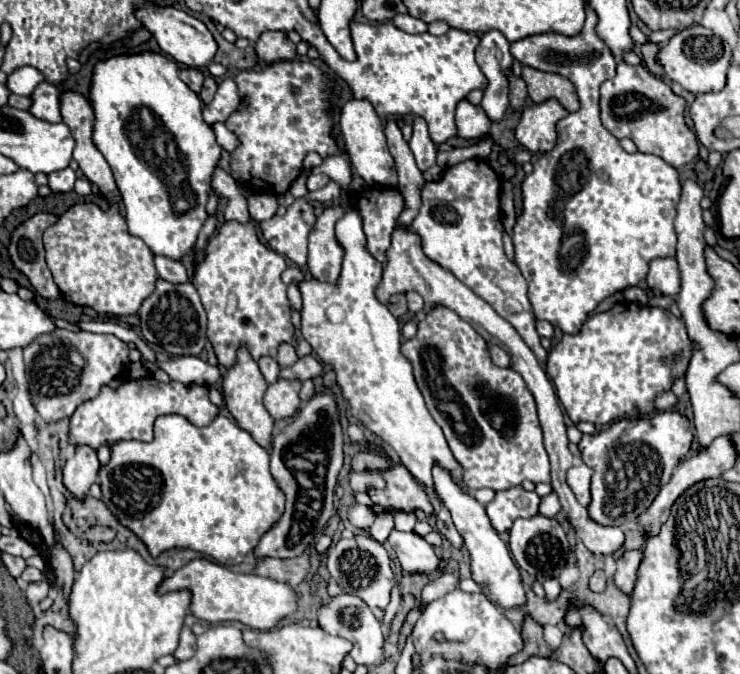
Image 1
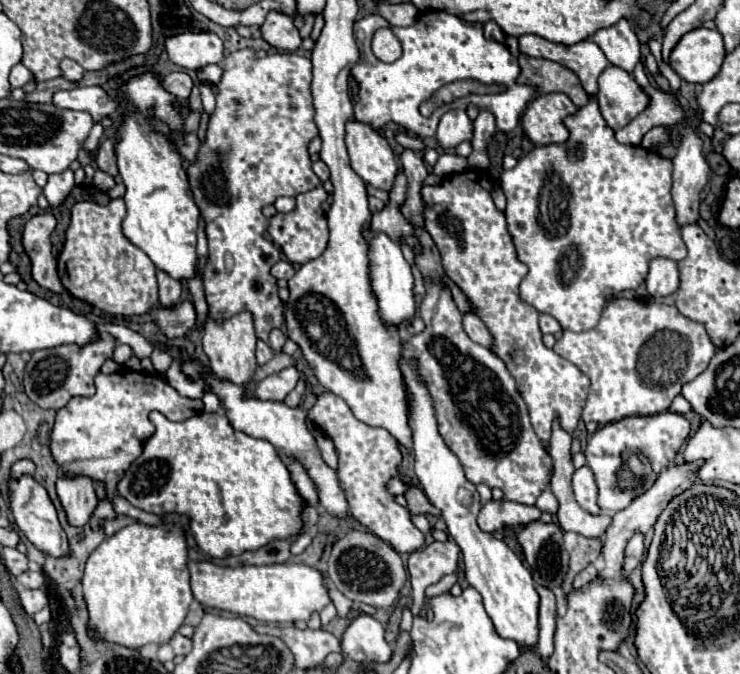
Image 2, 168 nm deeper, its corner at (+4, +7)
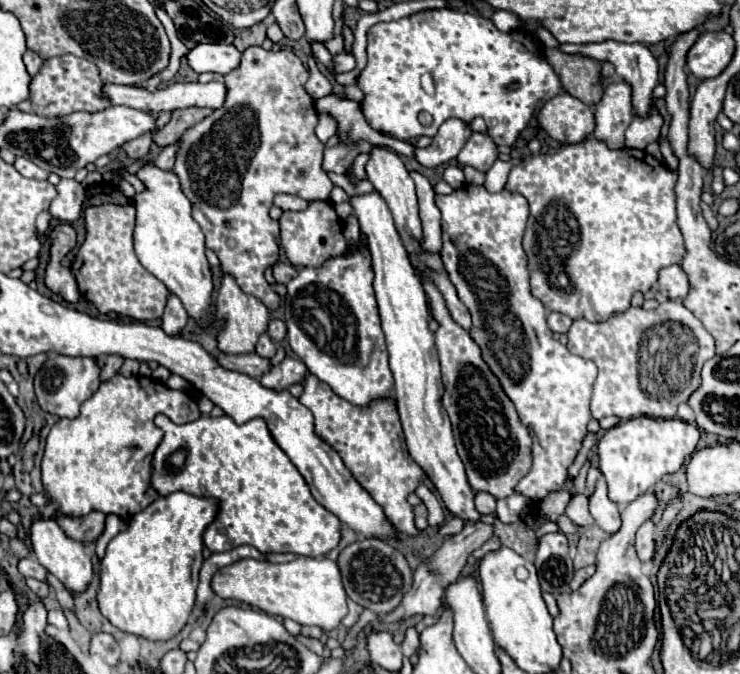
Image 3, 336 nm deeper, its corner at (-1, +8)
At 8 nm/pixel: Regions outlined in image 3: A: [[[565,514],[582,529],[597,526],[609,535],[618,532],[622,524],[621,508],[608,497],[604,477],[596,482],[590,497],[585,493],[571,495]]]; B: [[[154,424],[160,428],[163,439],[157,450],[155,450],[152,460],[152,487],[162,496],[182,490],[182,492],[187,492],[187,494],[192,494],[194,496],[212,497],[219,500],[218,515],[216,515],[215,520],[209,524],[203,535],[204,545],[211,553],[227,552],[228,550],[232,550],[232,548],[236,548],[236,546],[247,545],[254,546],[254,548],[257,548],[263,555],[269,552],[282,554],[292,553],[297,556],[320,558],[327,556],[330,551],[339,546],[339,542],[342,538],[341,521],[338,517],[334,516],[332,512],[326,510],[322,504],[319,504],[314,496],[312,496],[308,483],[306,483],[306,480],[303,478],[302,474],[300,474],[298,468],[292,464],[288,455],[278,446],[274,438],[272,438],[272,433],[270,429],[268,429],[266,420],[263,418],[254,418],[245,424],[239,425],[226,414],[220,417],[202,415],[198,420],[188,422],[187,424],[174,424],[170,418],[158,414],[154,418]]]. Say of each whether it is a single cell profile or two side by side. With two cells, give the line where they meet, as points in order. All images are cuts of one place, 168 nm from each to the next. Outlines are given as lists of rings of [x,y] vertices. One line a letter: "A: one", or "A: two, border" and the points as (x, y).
A: two, border (589, 497), (588, 510), (595, 525)
B: one

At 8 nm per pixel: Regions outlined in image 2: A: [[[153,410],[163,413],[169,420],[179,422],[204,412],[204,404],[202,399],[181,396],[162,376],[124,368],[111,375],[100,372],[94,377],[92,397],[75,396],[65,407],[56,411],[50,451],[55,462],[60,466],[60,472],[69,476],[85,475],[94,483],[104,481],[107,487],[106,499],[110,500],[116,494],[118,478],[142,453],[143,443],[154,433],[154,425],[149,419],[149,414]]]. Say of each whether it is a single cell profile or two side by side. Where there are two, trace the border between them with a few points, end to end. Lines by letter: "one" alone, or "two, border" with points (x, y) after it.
A: one

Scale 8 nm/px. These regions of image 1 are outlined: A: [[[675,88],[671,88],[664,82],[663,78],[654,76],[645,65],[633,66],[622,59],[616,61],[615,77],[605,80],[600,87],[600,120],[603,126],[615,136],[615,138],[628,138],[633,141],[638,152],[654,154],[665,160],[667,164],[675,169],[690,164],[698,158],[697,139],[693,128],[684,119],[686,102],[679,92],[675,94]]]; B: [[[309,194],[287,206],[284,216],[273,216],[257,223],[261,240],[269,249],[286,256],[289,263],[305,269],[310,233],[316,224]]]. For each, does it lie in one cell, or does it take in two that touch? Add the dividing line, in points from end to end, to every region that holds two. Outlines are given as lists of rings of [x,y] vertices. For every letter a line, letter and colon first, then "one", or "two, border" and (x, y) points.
A: one
B: one

